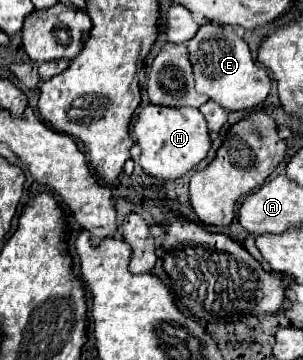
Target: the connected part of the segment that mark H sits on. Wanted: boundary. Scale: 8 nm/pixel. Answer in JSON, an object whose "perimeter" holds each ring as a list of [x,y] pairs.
{"perimeter":[[[148,104],[140,110],[132,124],[134,142],[140,146],[138,164],[146,174],[160,180],[174,180],[192,170],[200,160],[206,158],[210,150],[210,136],[204,122],[204,116],[198,108],[172,108]]]}

